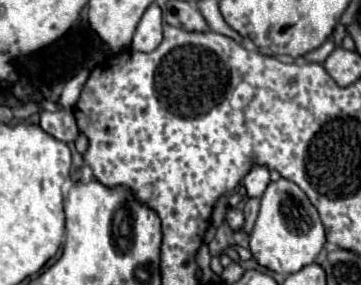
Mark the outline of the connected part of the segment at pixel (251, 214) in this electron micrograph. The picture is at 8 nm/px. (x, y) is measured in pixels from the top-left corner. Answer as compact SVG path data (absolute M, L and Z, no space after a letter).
M248 198L244 204L244 232L250 234L258 216L258 208L260 208L260 200L258 198Z

